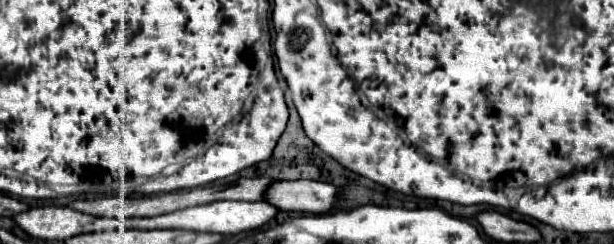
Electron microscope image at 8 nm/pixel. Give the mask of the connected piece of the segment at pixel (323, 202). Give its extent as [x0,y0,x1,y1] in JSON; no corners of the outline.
[268,181,340,213]

